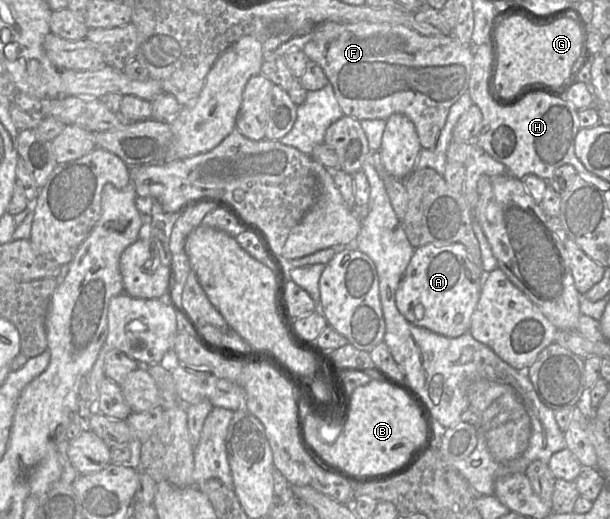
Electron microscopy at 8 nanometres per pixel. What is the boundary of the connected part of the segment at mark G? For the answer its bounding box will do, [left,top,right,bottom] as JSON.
[496,16,587,97]

